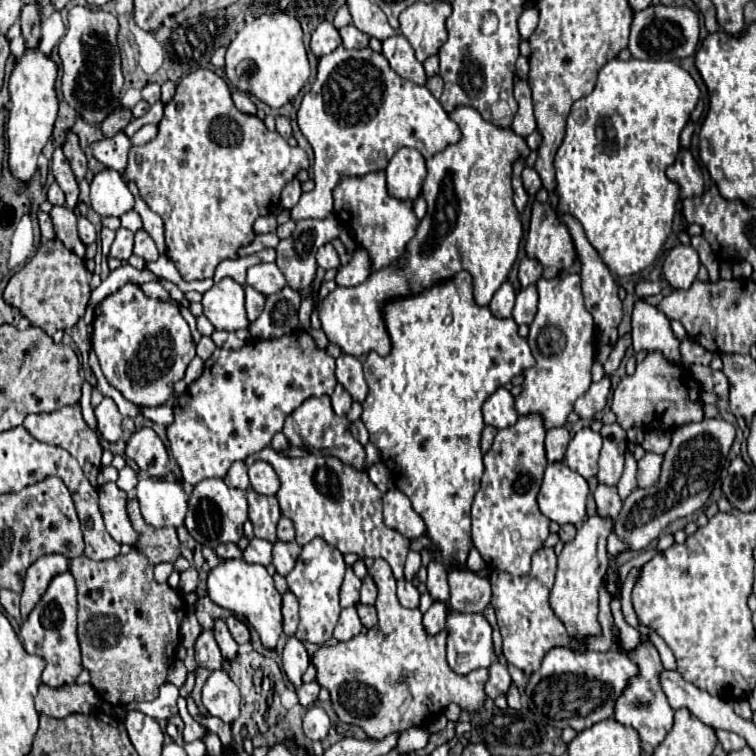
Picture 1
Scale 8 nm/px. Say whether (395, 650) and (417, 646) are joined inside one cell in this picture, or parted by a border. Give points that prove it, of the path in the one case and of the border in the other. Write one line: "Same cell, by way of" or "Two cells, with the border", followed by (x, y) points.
Same cell, by way of (407, 649)

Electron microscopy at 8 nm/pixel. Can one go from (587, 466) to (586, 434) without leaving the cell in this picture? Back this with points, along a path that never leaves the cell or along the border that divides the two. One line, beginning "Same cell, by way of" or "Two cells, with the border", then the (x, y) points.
Same cell, by way of (582, 449)

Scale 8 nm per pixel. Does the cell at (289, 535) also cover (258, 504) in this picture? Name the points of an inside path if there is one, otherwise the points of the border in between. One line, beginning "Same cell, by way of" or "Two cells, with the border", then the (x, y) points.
Two cells, with the border (278, 540), (276, 528), (277, 523), (279, 522), (279, 519), (281, 518), (282, 514)

